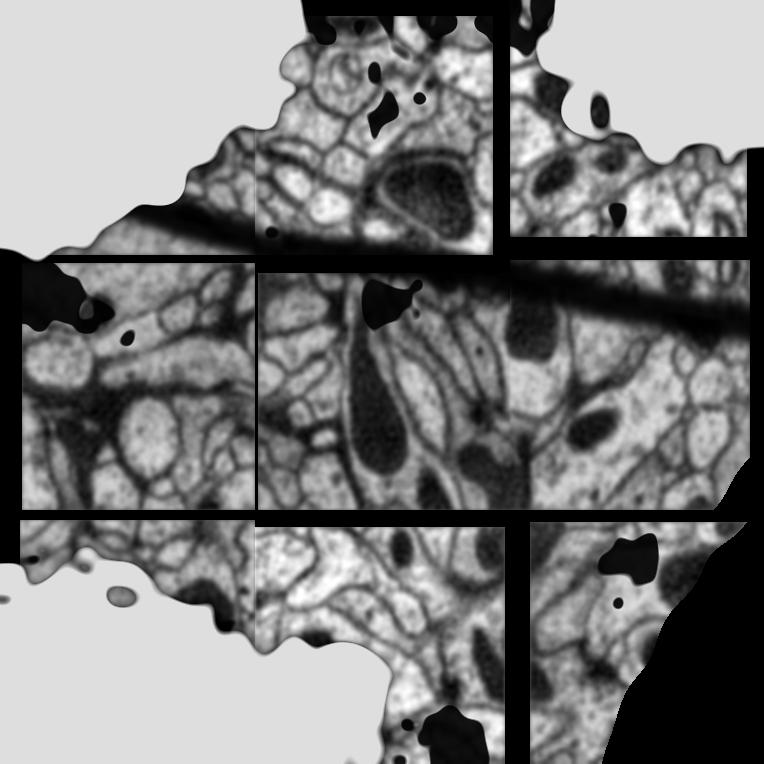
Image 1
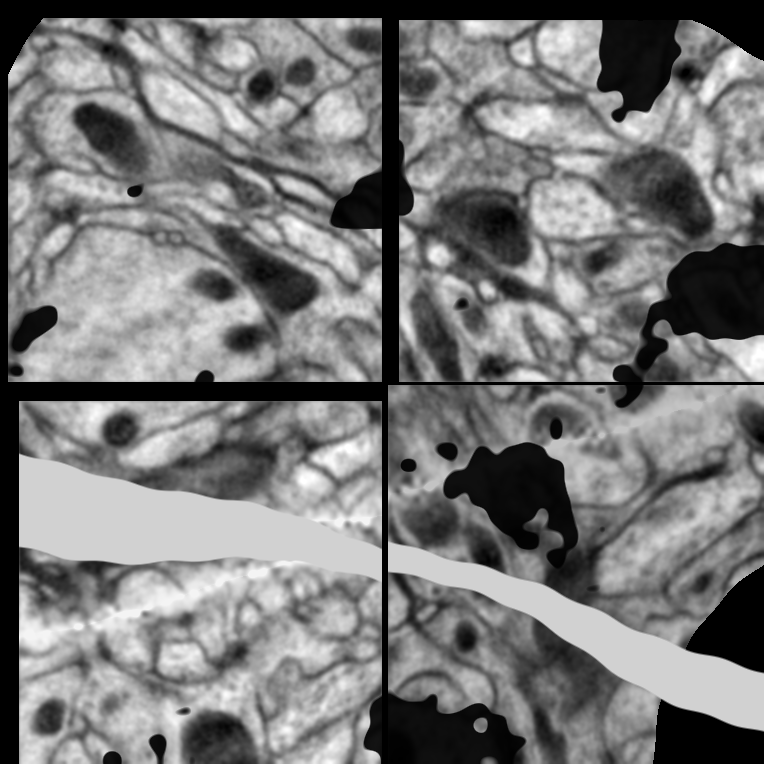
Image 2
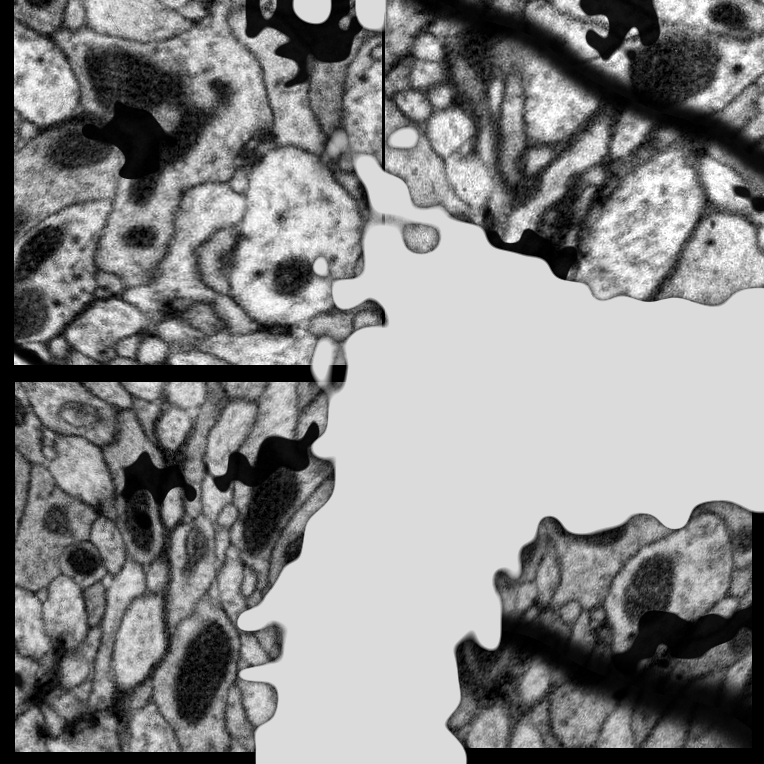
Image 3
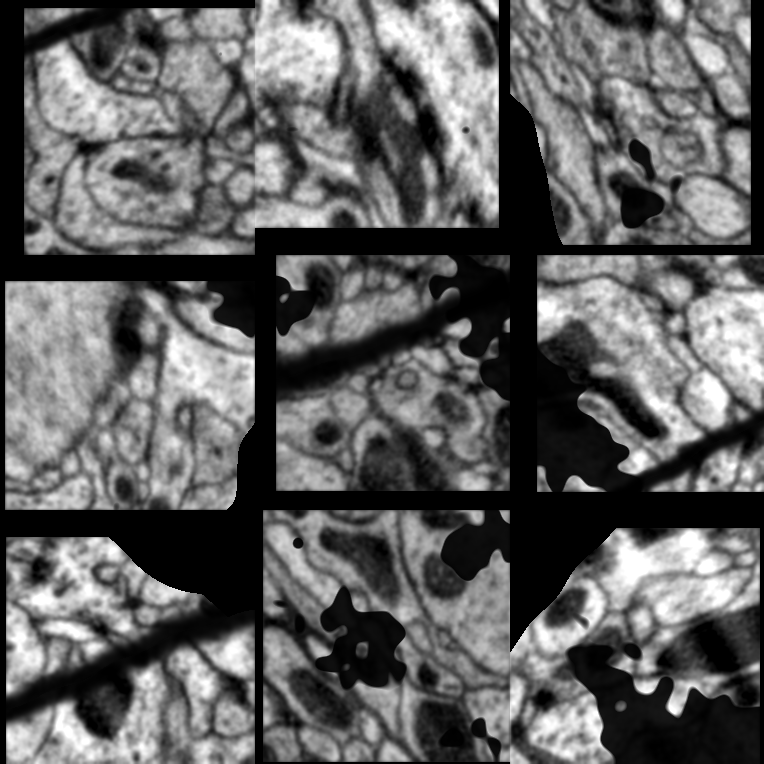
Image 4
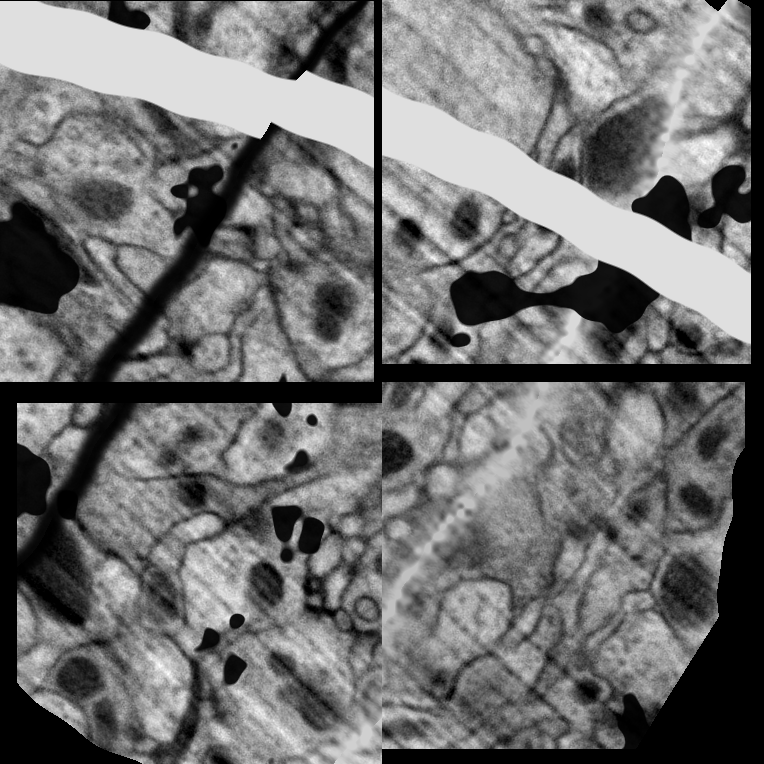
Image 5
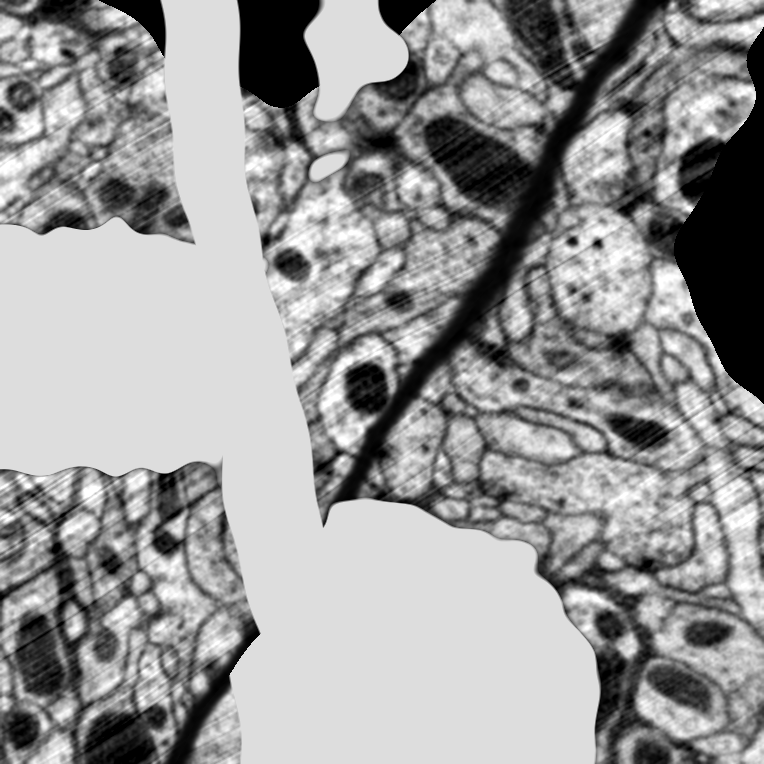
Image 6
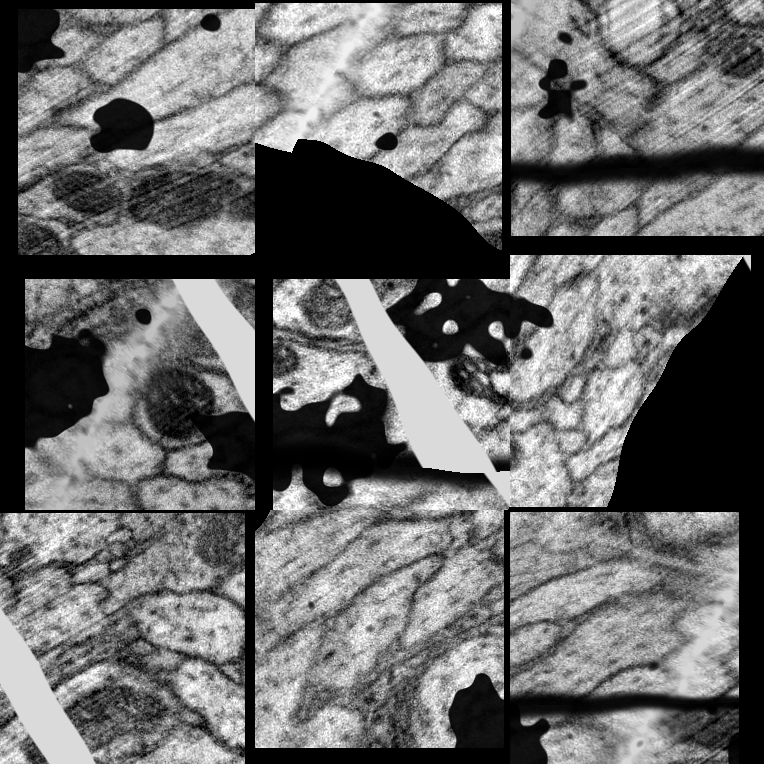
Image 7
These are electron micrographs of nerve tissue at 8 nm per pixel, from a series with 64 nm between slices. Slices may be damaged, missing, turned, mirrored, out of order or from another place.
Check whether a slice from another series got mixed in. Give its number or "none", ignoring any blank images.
7

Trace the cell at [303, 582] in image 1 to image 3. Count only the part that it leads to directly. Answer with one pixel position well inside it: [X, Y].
[207, 209]

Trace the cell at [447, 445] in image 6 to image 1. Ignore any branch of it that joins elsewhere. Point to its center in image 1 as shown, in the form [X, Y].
[282, 482]

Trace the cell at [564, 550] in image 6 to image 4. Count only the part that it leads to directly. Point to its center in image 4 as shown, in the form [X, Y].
[339, 0]

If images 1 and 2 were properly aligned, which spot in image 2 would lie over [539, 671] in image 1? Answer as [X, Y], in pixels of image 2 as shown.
[567, 763]

